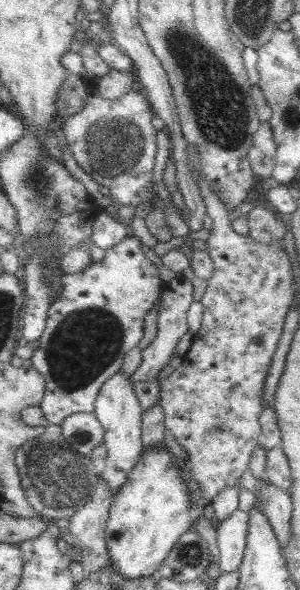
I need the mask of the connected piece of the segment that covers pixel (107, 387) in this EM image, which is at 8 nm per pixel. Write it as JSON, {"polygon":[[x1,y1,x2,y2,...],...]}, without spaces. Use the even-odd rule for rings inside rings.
{"polygon":[[121,372,114,373,100,387,92,411,105,430,103,443,108,454,105,458,105,467,100,475,113,495,127,481,128,473,139,461,144,450,144,441,142,440,143,411,135,395,132,382,125,374]]}

